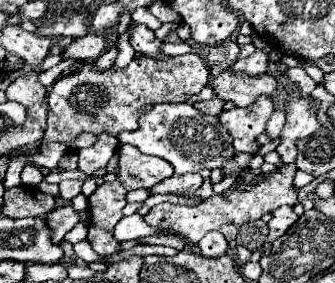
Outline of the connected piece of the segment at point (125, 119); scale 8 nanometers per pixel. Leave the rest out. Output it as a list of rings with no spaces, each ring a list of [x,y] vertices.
[[[195,53],[181,55],[181,57],[167,57],[167,59],[159,59],[159,61],[153,61],[153,59],[149,59],[149,57],[137,57],[137,59],[133,59],[133,61],[131,61],[127,67],[123,67],[123,69],[117,69],[117,67],[99,69],[99,67],[97,67],[97,63],[91,63],[91,61],[87,63],[87,61],[85,61],[85,63],[81,63],[81,67],[79,67],[77,71],[73,71],[73,73],[69,73],[69,75],[59,77],[59,79],[55,81],[55,85],[51,87],[49,97],[47,97],[47,101],[49,101],[47,131],[45,131],[45,135],[43,135],[41,143],[39,143],[39,147],[49,145],[49,143],[53,143],[53,141],[59,141],[59,143],[69,145],[69,151],[75,151],[75,149],[71,149],[71,141],[75,141],[75,137],[79,137],[79,133],[95,133],[95,135],[111,133],[113,137],[117,137],[121,131],[133,131],[133,129],[137,129],[137,127],[139,127],[139,117],[143,115],[143,105],[157,105],[157,103],[183,103],[183,101],[187,101],[191,95],[197,95],[197,93],[207,85],[207,81],[209,81],[209,69],[207,69],[205,61],[203,61],[199,55],[195,55]]]

